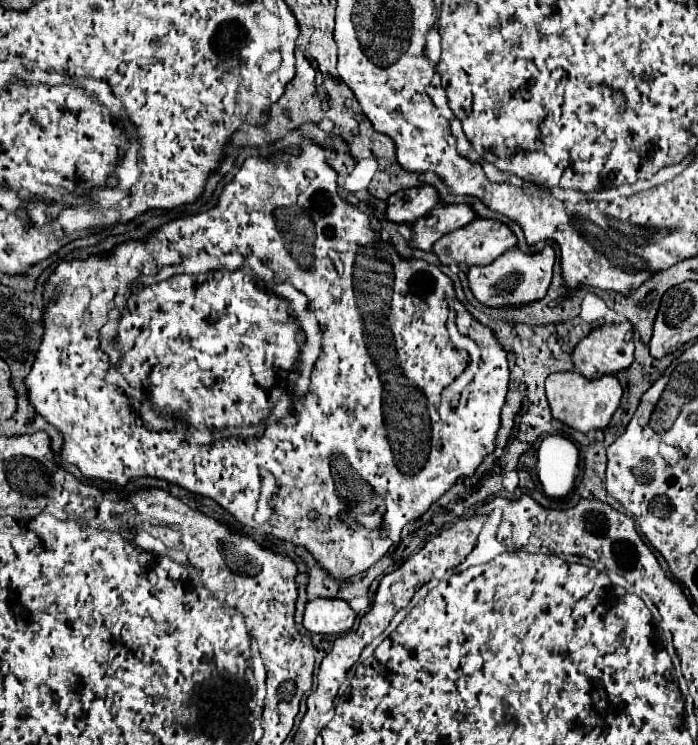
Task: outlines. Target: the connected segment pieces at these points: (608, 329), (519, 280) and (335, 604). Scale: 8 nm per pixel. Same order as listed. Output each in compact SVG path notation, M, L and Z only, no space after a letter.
M629 321L593 329L573 351L575 369L587 379L615 375L633 363L633 327Z
M549 245L535 255L521 253L519 249L509 249L501 257L497 257L497 261L485 267L471 267L467 271L469 289L473 291L475 299L487 307L501 309L501 307L529 305L545 297L547 287L551 283L551 275L553 275L553 261L555 261L555 253Z
M313 599L305 607L303 625L309 633L345 633L355 623L355 611L343 599Z

